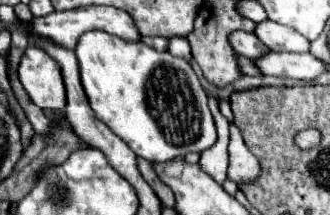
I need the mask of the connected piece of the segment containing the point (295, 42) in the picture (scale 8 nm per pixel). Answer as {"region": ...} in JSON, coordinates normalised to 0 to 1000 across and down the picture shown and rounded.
{"region":[[[824,93],[788,102],[770,158],[830,242],[933,242],[939,233],[939,186],[915,177],[915,158],[903,158],[891,130],[855,121]]]}

